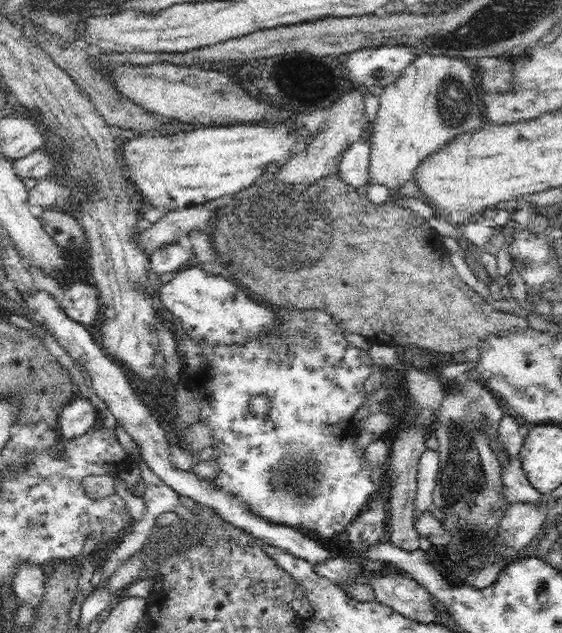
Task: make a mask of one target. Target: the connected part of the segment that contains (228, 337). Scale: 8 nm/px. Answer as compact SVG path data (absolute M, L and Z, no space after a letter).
M197 264L188 267L188 269L179 270L174 281L169 283L161 283L160 286L152 285L149 281L134 281L134 288L140 294L148 294L150 299L154 295L158 295L160 303L163 307L171 311L175 318L181 322L181 325L186 328L186 331L196 341L207 341L208 343L228 343L228 341L242 341L248 338L252 333L258 333L260 329L268 327L272 323L272 312L270 308L266 308L263 303L260 303L257 298L254 298L249 291L240 285L234 284L230 279L224 279L224 276L215 276L207 274Z

